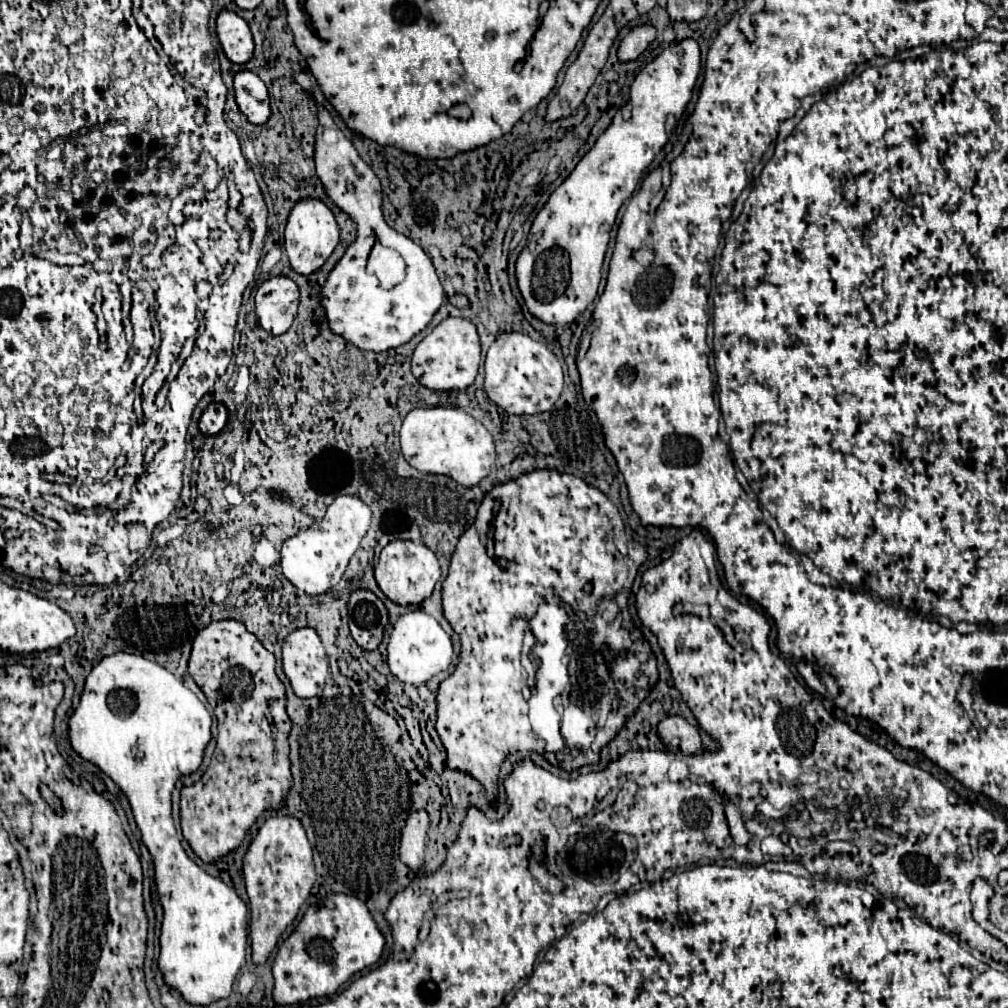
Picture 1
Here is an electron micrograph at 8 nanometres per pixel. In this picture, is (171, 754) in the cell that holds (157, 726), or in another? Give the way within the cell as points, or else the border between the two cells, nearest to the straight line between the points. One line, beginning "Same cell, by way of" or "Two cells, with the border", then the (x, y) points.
Same cell, by way of (163, 741)

